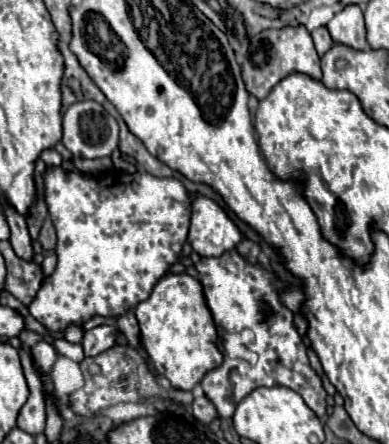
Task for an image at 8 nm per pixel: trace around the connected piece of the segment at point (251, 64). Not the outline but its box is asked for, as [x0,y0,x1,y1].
[242,27,322,101]

